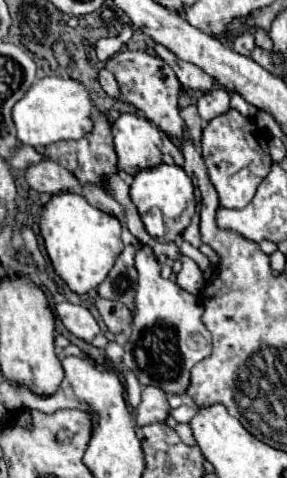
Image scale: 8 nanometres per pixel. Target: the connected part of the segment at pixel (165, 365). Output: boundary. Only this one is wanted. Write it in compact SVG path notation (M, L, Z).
M149 245L137 249L135 267L139 271L139 287L135 295L131 337L123 345L123 363L143 385L155 385L167 393L185 393L191 367L211 353L211 333L201 321L203 303L175 281L161 277L161 263Z

